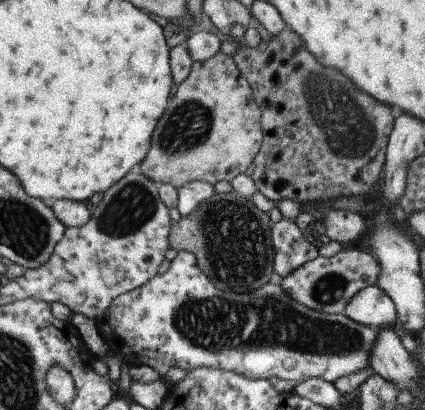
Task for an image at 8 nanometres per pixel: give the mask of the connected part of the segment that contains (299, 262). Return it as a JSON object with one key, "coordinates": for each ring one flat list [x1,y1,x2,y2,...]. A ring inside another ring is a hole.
{"coordinates":[[282,219,273,225,273,237,277,249,275,260,279,278,294,274,307,262,312,262,318,254,318,246,313,245,306,236,299,222]]}

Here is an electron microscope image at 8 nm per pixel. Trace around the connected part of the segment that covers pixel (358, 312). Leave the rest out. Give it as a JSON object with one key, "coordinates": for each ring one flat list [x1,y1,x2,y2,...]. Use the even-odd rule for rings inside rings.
{"coordinates":[[372,285,362,288,350,300,344,314,358,324,384,328,396,320,395,302,380,287]]}

